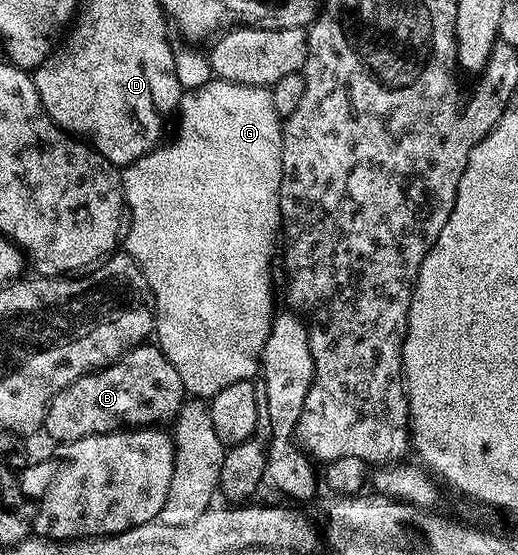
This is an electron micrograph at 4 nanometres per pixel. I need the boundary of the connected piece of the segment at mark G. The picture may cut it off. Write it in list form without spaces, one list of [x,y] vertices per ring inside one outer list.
[[[212,80],[195,90],[186,91],[179,99],[179,131],[175,139],[166,146],[160,144],[145,156],[141,156],[130,166],[121,170],[123,179],[123,201],[129,211],[131,227],[125,230],[125,250],[133,261],[139,265],[145,280],[151,289],[155,303],[154,341],[159,350],[177,368],[181,384],[188,395],[196,399],[209,400],[221,388],[254,379],[261,370],[261,355],[265,340],[271,331],[273,309],[271,310],[271,257],[276,257],[275,238],[281,234],[279,216],[279,189],[281,188],[281,152],[283,151],[283,122],[279,113],[273,108],[273,96],[266,86],[250,86],[240,82]]]

